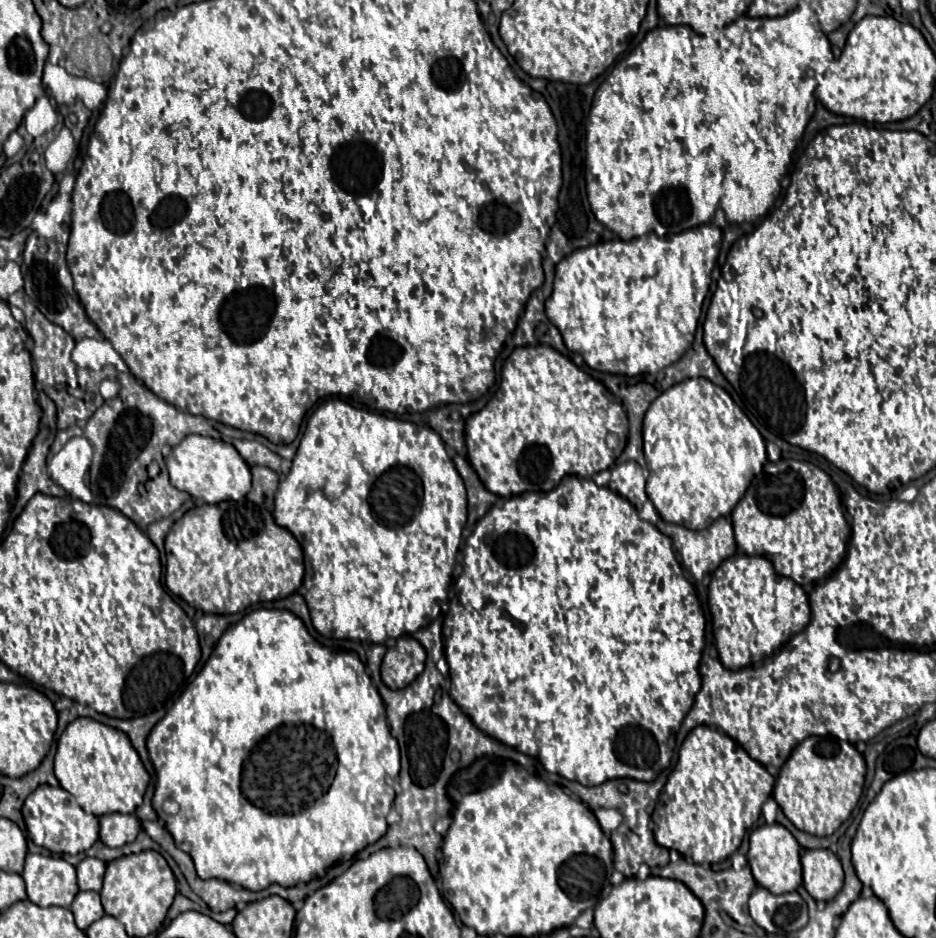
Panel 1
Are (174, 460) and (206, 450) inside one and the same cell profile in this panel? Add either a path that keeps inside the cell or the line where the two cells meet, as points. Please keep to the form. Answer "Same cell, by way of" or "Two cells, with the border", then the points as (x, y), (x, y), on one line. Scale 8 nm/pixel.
Same cell, by way of (173, 465), (184, 472), (200, 466)

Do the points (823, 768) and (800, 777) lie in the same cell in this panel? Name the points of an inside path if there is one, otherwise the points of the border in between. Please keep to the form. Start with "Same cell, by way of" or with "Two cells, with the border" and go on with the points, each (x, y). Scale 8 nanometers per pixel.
Same cell, by way of (802, 772)

